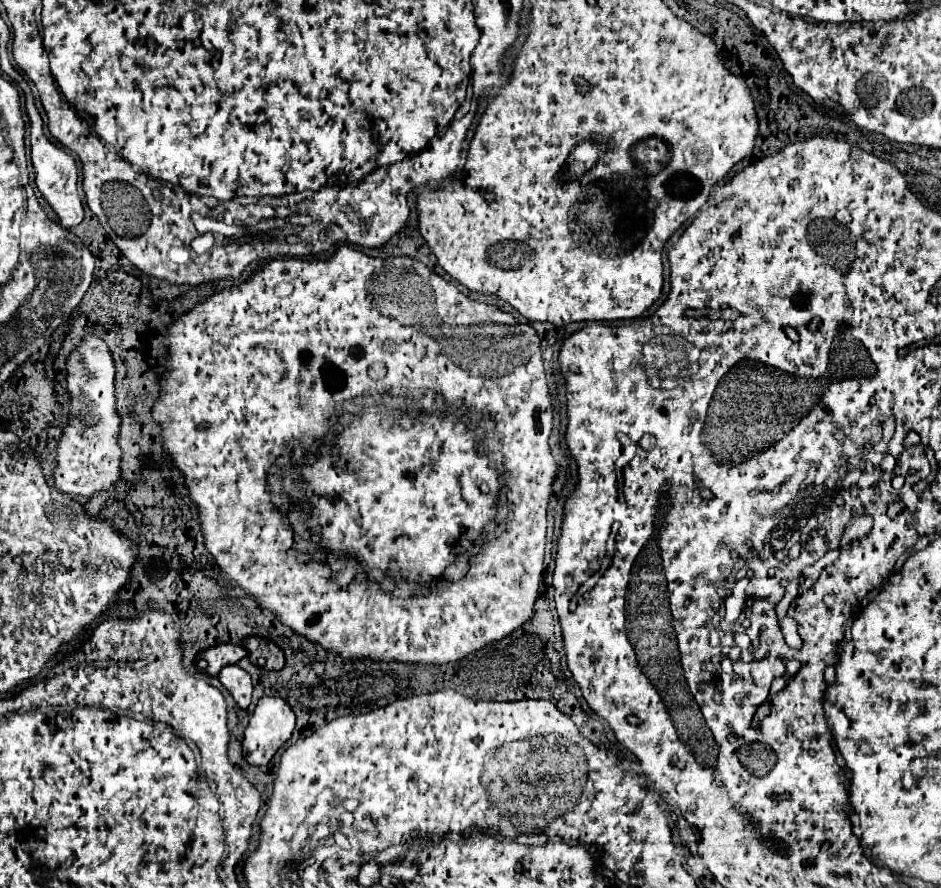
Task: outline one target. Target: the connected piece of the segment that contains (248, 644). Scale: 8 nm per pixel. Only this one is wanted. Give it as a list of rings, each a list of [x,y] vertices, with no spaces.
[[[247,636],[243,640],[243,646],[249,652],[249,660],[251,664],[259,666],[259,668],[267,668],[267,670],[281,670],[285,666],[285,656],[283,650],[261,636]]]

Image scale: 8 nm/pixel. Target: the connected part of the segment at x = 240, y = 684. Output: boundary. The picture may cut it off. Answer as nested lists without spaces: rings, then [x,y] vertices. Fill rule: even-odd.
[[[237,664],[235,666],[225,666],[219,672],[219,682],[229,690],[229,694],[235,698],[239,708],[245,710],[249,706],[253,684],[251,684],[251,678],[245,670],[241,670]]]

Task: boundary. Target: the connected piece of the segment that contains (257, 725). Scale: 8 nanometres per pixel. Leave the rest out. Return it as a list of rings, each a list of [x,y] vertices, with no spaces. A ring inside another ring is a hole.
[[[263,696],[245,728],[243,756],[253,766],[265,766],[275,752],[291,738],[295,714],[283,698]]]

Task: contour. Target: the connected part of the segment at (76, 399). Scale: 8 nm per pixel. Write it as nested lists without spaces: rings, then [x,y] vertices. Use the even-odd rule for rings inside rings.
[[[87,334],[83,342],[71,352],[67,362],[67,382],[71,392],[69,426],[63,430],[57,446],[59,468],[55,468],[55,488],[69,494],[93,496],[95,490],[105,490],[119,480],[117,432],[121,418],[115,412],[113,396],[115,366],[111,354],[101,338]]]

